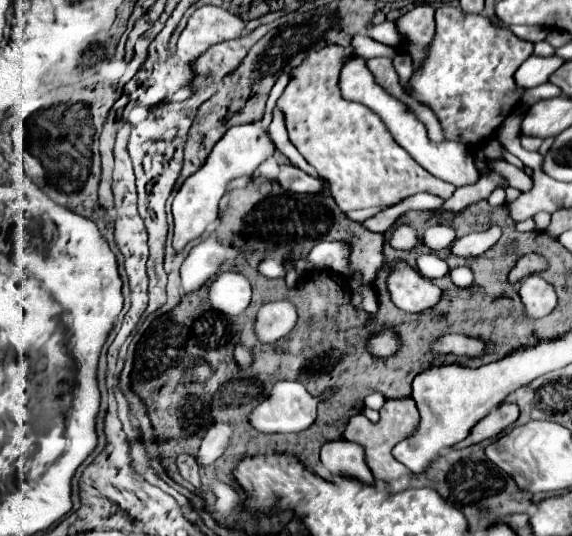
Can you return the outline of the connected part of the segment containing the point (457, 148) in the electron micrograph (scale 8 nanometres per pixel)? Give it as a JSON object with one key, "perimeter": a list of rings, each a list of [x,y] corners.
{"perimeter":[[[356,57],[350,63],[346,63],[340,71],[340,79],[338,79],[338,87],[344,99],[348,101],[358,101],[366,107],[370,107],[374,113],[380,115],[380,119],[386,123],[386,127],[390,129],[390,133],[394,135],[394,139],[430,173],[434,173],[434,177],[448,181],[456,187],[468,185],[470,181],[478,179],[478,171],[474,166],[474,157],[470,155],[468,147],[464,143],[456,143],[456,141],[448,141],[448,143],[432,143],[428,139],[428,129],[422,121],[416,119],[416,115],[412,111],[408,111],[408,107],[404,103],[400,103],[396,97],[388,95],[372,77],[372,73],[366,67],[366,61]]]}

